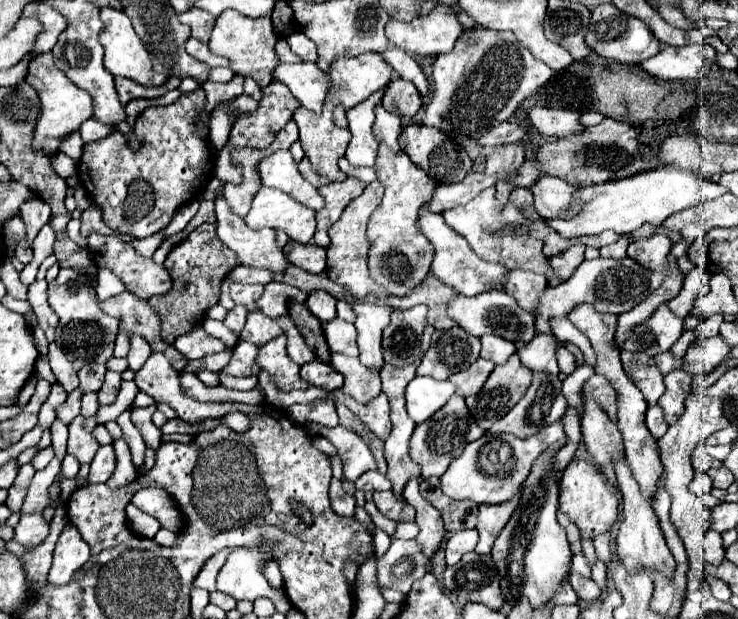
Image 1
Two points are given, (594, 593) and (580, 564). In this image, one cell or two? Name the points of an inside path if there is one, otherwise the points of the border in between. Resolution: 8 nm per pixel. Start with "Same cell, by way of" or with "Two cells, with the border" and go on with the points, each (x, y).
Two cells, with the border (571, 571), (581, 574), (583, 577), (590, 578)

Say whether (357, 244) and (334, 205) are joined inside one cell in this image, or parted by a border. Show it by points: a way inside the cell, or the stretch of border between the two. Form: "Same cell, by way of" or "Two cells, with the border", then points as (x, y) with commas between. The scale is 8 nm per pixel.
Two cells, with the border (326, 248), (329, 248), (330, 245), (329, 227), (339, 220), (343, 211), (353, 199), (363, 194), (366, 184)

